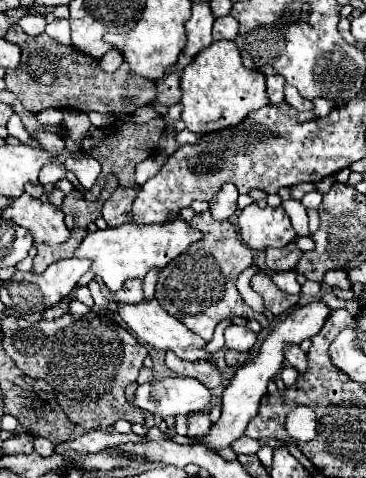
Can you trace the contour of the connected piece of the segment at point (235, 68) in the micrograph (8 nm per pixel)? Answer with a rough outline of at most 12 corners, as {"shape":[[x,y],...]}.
{"shape":[[217,40],[183,68],[181,118],[197,134],[269,104],[265,76]]}

